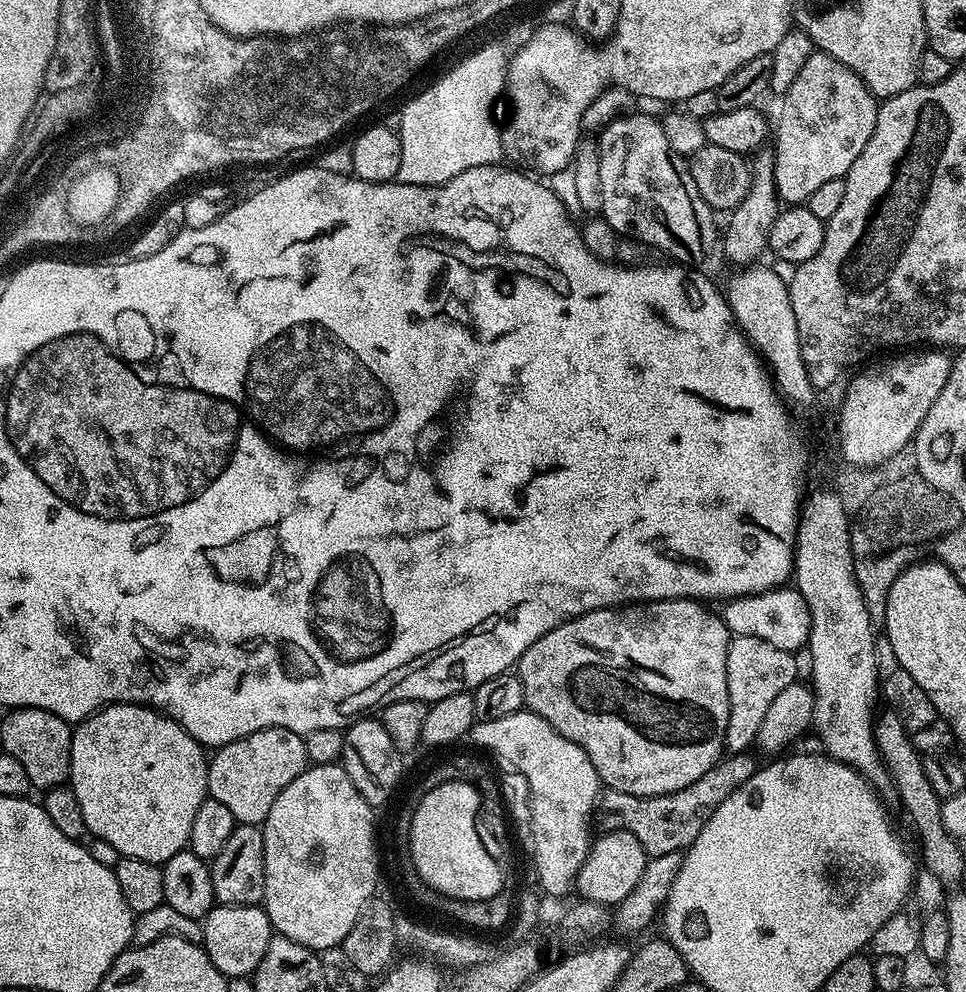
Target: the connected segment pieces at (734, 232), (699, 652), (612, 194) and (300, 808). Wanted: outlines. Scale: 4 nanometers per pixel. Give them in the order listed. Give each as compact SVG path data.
M760 150L751 157L750 167L752 181L750 190L746 190L746 198L727 217L728 225L722 228L722 248L724 244L724 256L736 266L752 266L757 263L760 255L765 255L768 239L770 238L770 226L774 226L776 217L782 211L782 201L776 194L774 182L774 155L771 151Z
M649 600L633 602L614 608L599 608L593 612L583 612L573 620L560 624L550 634L538 638L522 654L518 661L518 675L524 687L524 703L527 711L538 714L562 738L570 738L594 762L594 770L600 775L601 781L613 792L625 792L631 796L657 796L670 794L674 790L682 790L682 786L690 786L690 782L698 782L706 770L716 765L717 760L725 755L724 735L730 718L730 698L726 686L726 654L730 643L730 633L723 619L711 612L699 600Z
M620 116L612 120L598 136L602 166L602 218L616 231L617 237L641 240L657 248L665 257L685 266L696 266L718 244L718 224L710 205L698 194L688 160L669 145L661 121L655 116Z
M340 764L309 766L304 769L301 776L294 778L294 782L290 782L290 786L286 786L286 790L282 790L282 794L278 794L274 806L270 806L270 814L262 825L264 861L266 862L262 907L268 913L272 927L279 935L311 948L317 954L324 954L327 948L339 949L343 945L346 934L350 934L350 926L354 926L354 922L358 922L358 914L362 910L362 906L372 899L375 884L378 881L378 875L376 875L376 828L372 825L372 812L374 812L373 805L367 804L362 798L362 794L358 794L354 782L350 782L346 770Z

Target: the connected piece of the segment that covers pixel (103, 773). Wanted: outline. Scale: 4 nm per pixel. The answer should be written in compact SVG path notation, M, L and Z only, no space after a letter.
M110 704L101 708L99 712L93 712L85 720L79 721L72 733L70 787L77 796L87 831L95 839L114 846L114 850L120 852L121 857L138 858L142 862L150 862L151 864L162 866L167 860L174 858L174 854L185 851L188 848L190 826L194 826L194 814L198 814L198 806L202 806L202 802L208 796L208 760L206 752L205 756L204 752L205 749L202 745L181 724L171 720L163 712L143 704Z

